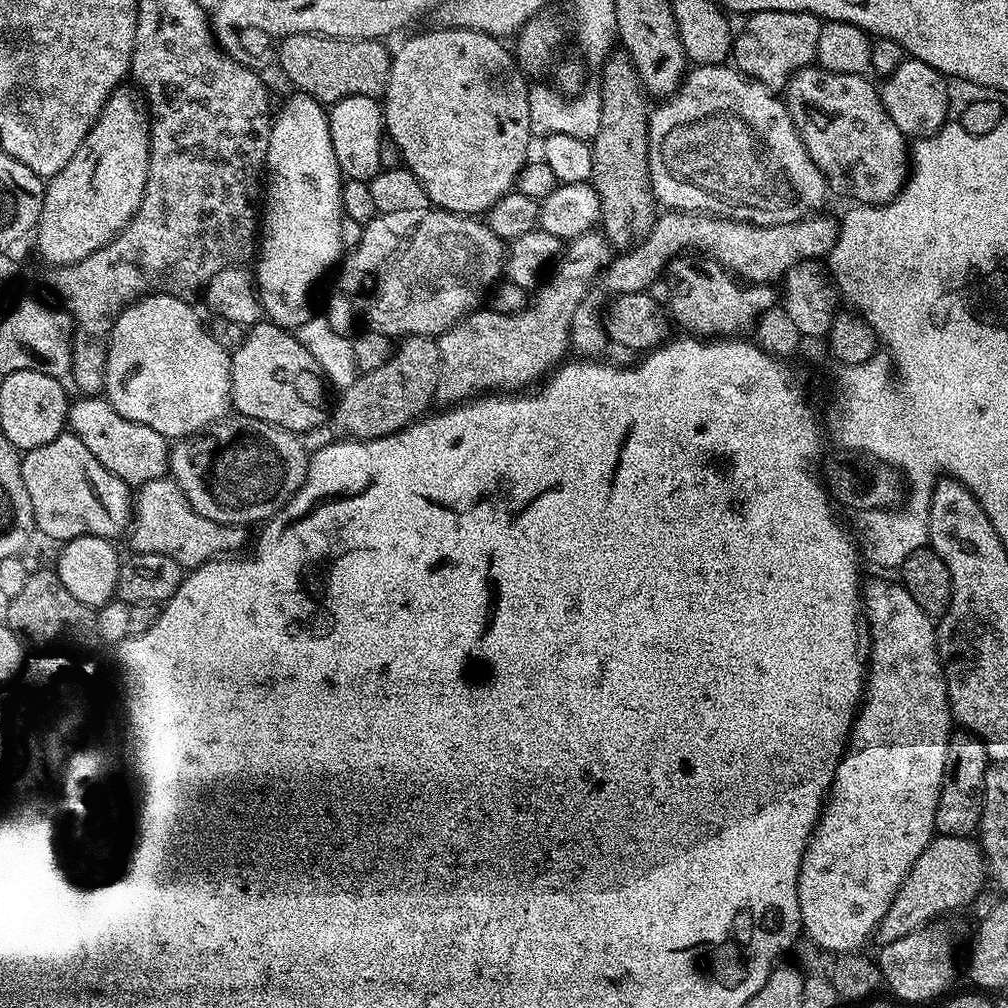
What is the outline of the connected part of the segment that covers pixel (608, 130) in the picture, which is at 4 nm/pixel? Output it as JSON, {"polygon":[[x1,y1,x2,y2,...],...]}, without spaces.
{"polygon":[[623,50,609,52,599,72,598,91,602,118,598,134,590,141,590,183,600,196,600,218,604,236,613,249,621,253,638,247,645,240,650,230,654,230,658,215,656,195,652,192,652,179,648,169,650,97,638,78,634,62]]}

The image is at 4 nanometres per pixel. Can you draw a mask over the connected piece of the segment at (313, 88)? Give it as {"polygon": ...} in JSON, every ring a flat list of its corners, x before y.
{"polygon":[[294,34,281,40,278,45,278,64,284,76,293,84,293,89,313,96,325,106,337,104,344,96,375,96,383,97,388,85,388,75,392,65,393,53,388,52,387,43,379,40,339,40,329,36,314,34]]}

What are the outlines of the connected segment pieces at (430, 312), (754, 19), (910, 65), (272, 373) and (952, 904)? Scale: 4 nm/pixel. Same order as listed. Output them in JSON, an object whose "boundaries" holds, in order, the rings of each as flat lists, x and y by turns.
{"boundaries":[[[435,206,408,215,382,212,365,223,362,230,364,233,348,264,339,265,338,288,351,297,359,319,364,319,371,331,389,338,439,338,485,303,489,292,499,283,506,270,506,242,483,219,472,214,448,212,445,208]],[[766,10,751,13,745,20,748,21,744,29,735,33,731,59,735,67,752,80,780,90,798,70,809,67,815,61,822,23,820,17,809,12]],[[906,58,902,66,894,70,894,74,883,77,878,91,886,114,894,118,894,126,898,126,900,133,909,138,919,138,934,134,949,123,948,84,949,81,941,72,934,70,934,66,926,66,926,62]],[[261,322,259,324,253,324,245,331,244,341,237,346,237,348,231,349,230,352,232,358,232,403,231,407,235,409,239,415,249,416,250,418,258,418,262,422,270,422,274,426,286,429,287,432,294,432,297,434,303,434,310,431,312,428,321,427,326,420,326,408,324,412,324,388,326,389,325,381,322,379,321,373,316,367,314,358,310,358,310,353,306,351,306,346,302,346,302,342,298,342,298,338,289,329,280,328,277,324,271,322]],[[939,834,933,836,902,882,890,910,877,926,875,939,886,945,898,938,906,938,906,934,917,932,925,924,948,914,944,912,956,912,974,903,984,888,984,880,986,884,986,857,975,839]]]}

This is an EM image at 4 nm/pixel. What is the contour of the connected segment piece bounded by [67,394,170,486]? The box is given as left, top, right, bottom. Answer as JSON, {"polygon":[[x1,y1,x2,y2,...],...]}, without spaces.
{"polygon":[[81,395,71,401,68,410,67,427,82,438,86,450,106,466,118,478,122,478,129,486,139,486,151,480,163,480,169,475,168,457,169,441,158,430,150,430,150,426,142,426,138,422,130,422,130,418,122,418,118,410,103,395]]}

